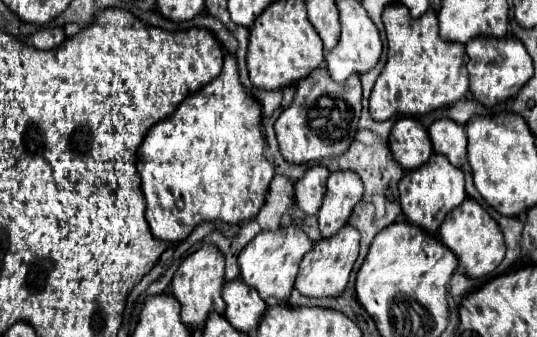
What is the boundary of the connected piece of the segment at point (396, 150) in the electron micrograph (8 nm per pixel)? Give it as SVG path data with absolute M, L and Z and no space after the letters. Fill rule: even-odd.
M400 118L388 140L394 160L404 168L420 168L432 156L432 142L426 128L416 118Z

